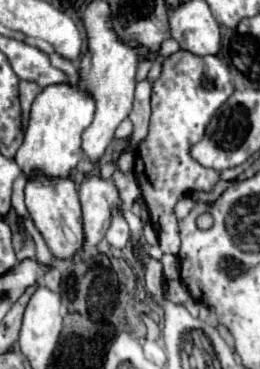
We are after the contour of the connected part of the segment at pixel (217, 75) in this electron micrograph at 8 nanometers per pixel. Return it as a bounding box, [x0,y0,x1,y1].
[134,50,234,254]

